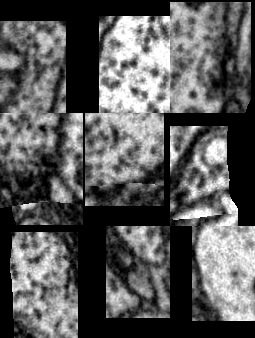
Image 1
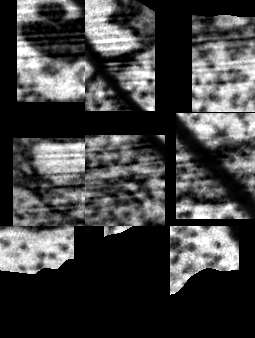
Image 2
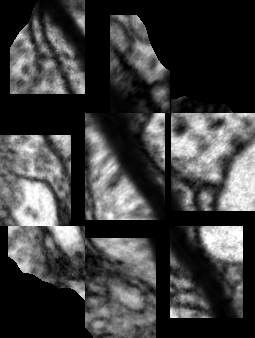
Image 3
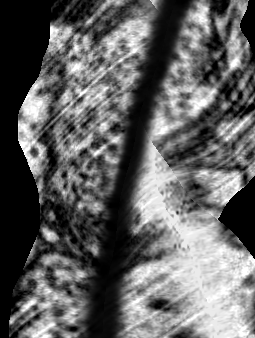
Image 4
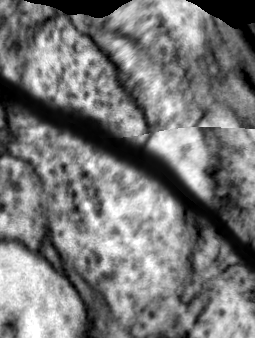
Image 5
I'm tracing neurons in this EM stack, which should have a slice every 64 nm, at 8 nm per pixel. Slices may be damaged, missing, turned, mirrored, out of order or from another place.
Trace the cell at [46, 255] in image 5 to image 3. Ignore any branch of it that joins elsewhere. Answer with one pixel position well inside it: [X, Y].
[206, 198]

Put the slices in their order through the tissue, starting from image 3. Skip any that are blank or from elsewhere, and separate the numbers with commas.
3, 5, 1, 4, 2

